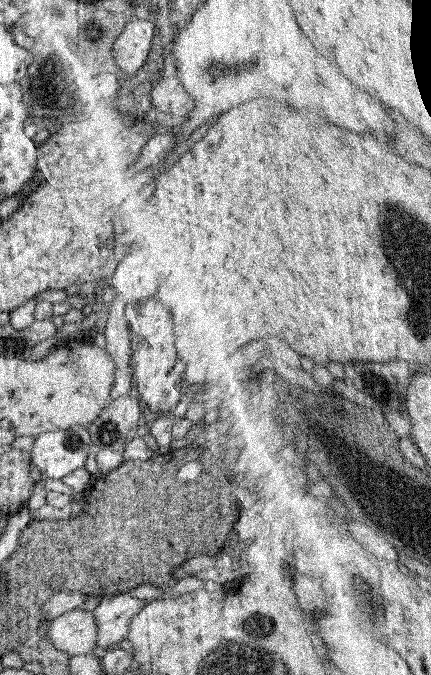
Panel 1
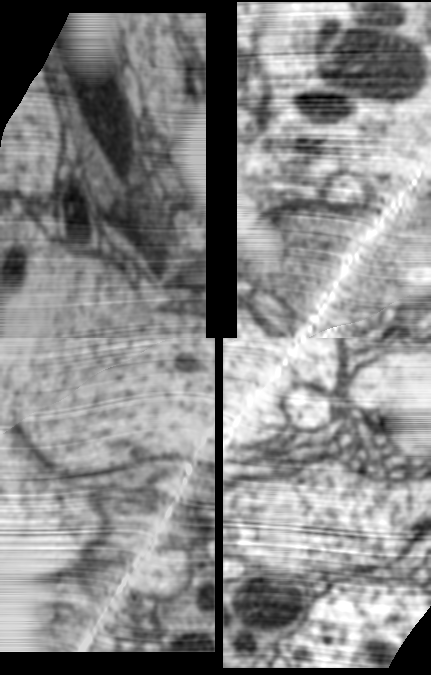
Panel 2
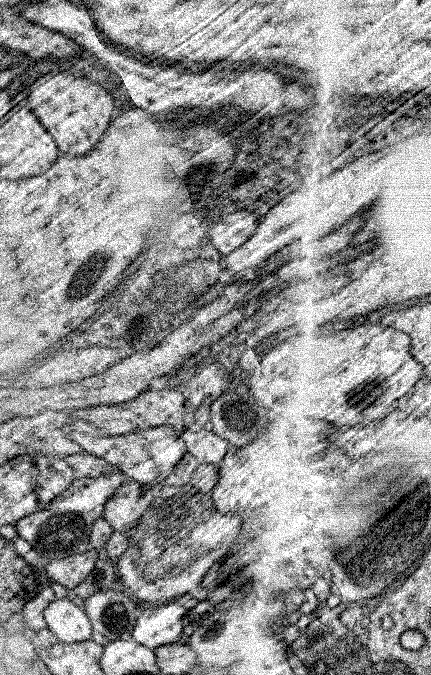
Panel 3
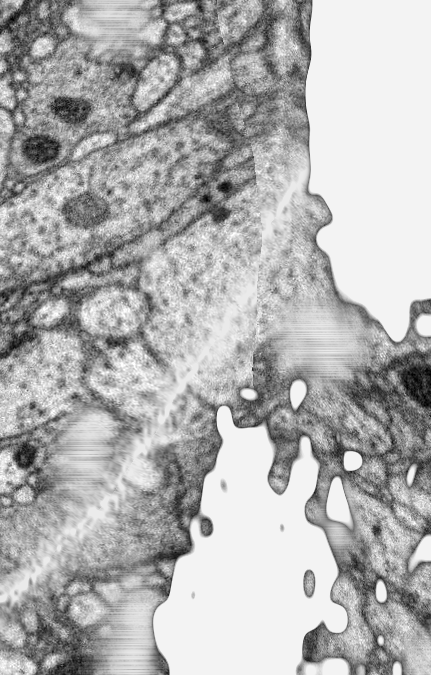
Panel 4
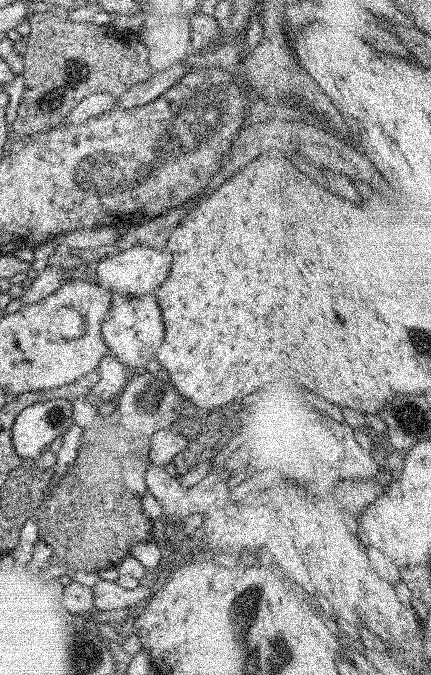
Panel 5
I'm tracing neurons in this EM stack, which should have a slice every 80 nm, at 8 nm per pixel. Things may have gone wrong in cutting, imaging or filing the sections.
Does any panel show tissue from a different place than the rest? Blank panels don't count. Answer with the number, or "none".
3

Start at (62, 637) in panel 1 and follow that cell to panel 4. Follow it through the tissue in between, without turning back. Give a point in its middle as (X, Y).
(86, 611)

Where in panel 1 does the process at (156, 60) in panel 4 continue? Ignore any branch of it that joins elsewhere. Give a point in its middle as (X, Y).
(133, 46)

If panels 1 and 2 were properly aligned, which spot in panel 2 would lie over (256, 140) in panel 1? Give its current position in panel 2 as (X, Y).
(88, 435)

